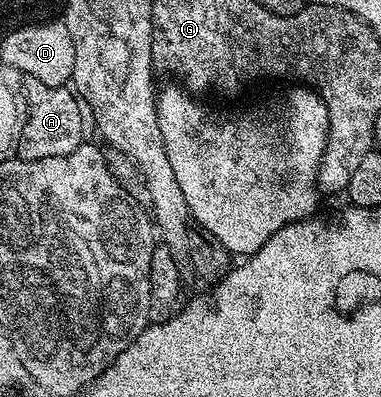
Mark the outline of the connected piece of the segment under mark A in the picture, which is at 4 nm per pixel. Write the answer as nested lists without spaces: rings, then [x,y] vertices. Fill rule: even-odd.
[[[24,77],[23,91],[27,97],[27,123],[19,141],[17,157],[26,162],[45,160],[49,156],[65,156],[84,145],[85,110],[80,99],[67,86],[50,86],[41,84],[36,78]]]

